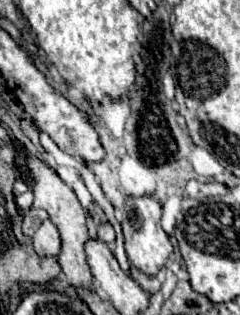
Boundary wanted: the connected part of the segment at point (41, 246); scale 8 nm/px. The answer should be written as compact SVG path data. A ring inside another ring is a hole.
M44 220L34 234L36 254L42 256L42 258L58 256L60 254L60 244L62 242L60 242L60 236L58 236L58 228L50 220Z

